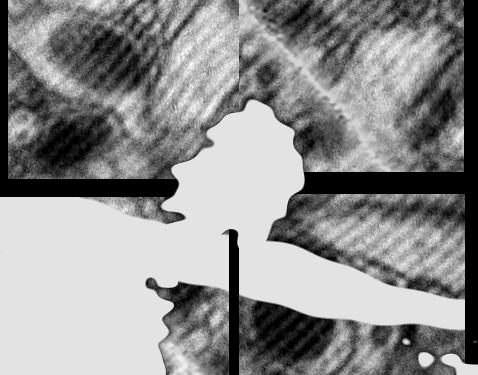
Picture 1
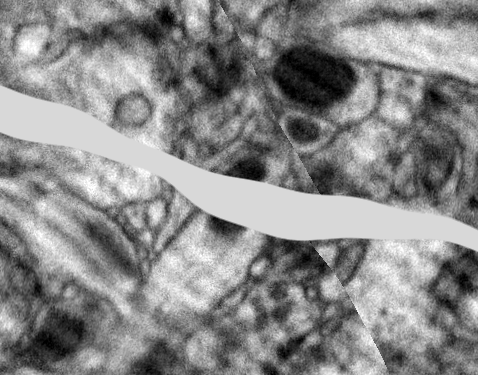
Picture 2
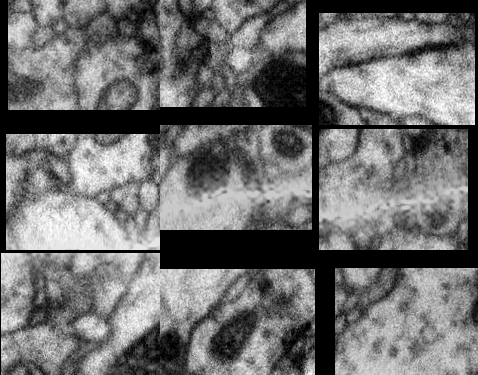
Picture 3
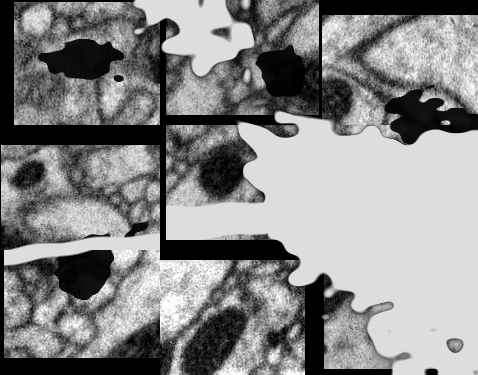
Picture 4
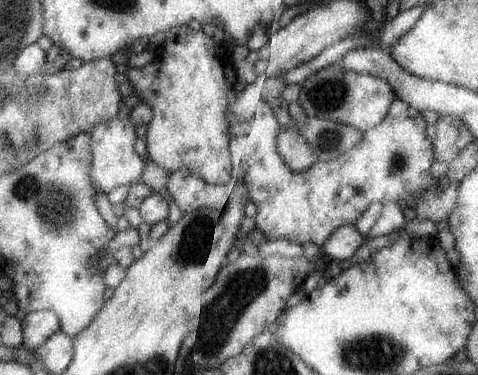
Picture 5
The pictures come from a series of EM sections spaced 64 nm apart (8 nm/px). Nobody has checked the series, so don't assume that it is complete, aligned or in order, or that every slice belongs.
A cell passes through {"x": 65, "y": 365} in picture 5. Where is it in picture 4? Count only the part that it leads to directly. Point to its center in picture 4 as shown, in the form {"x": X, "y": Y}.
{"x": 78, "y": 329}

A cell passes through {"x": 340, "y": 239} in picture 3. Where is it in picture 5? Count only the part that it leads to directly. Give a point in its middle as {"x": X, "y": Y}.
{"x": 344, "y": 243}

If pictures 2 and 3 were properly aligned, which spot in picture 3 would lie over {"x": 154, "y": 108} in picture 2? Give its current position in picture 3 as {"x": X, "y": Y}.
{"x": 139, "y": 89}

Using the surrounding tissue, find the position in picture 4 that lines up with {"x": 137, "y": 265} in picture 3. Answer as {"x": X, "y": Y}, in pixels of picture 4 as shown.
{"x": 132, "y": 270}

